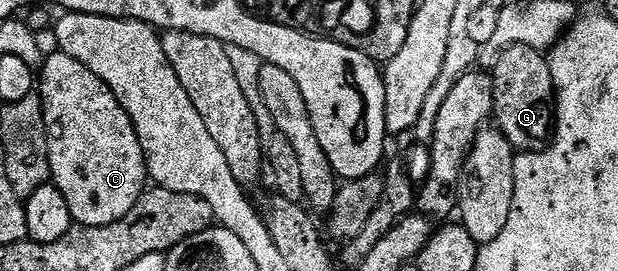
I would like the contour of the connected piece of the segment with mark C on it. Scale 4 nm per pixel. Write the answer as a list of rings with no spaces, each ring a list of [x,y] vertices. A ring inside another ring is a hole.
[[[60,50],[44,58],[37,75],[37,93],[43,98],[51,178],[61,189],[72,220],[80,227],[121,221],[137,205],[149,179],[141,141],[129,113],[105,81]]]

